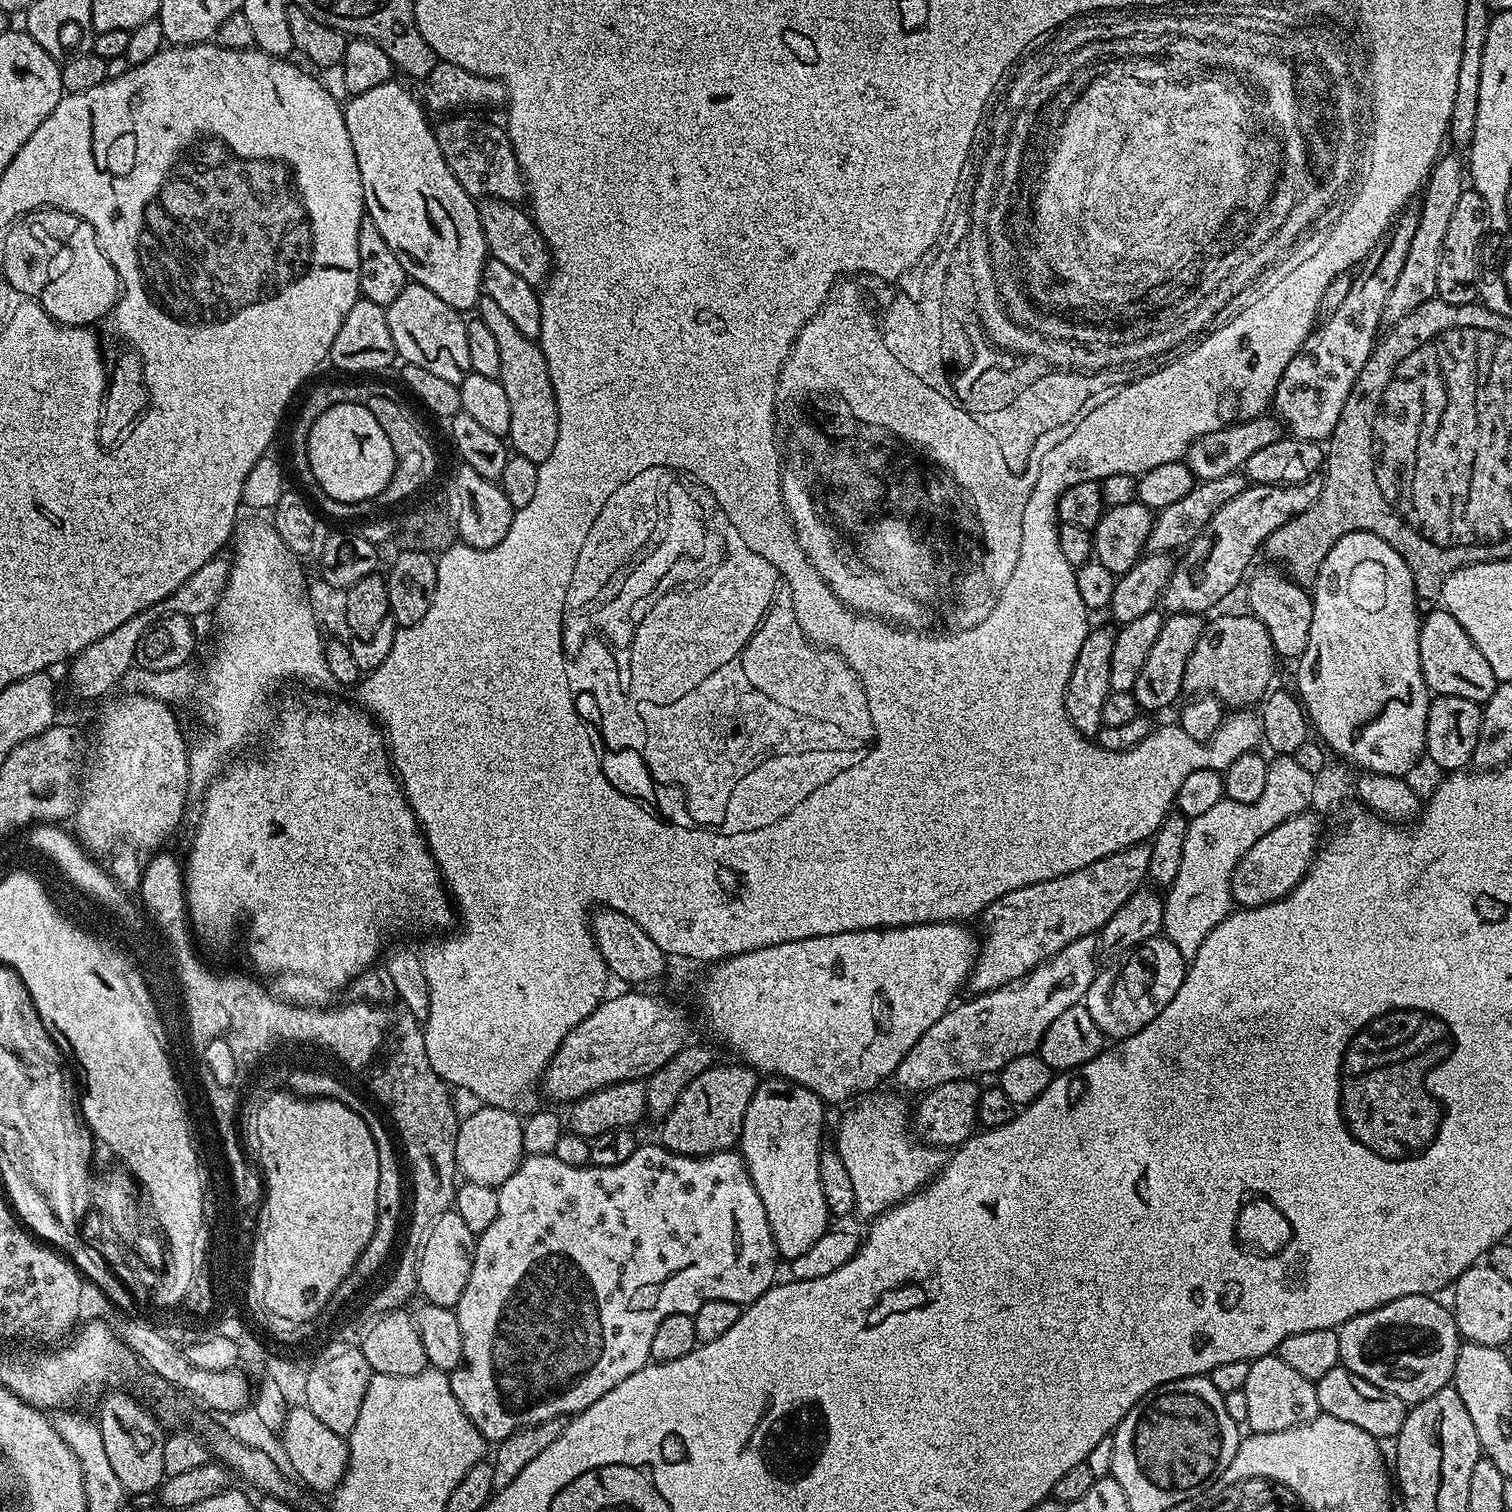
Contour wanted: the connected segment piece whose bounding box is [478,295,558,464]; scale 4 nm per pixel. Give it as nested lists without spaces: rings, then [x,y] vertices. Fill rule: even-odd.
[[[481,295],[478,305],[478,319],[486,322],[498,341],[498,354],[502,357],[502,370],[499,382],[506,390],[510,401],[510,430],[507,439],[515,455],[530,458],[530,462],[541,464],[550,458],[554,442],[558,442],[558,406],[554,398],[554,386],[550,382],[550,370],[537,341],[526,338],[518,326],[510,322],[510,317],[498,307],[494,298]]]

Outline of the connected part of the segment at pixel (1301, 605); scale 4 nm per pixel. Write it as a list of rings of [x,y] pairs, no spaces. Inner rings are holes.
[[[1272,568],[1266,569],[1265,572],[1251,573],[1252,581],[1251,576],[1247,581],[1247,584],[1249,583],[1247,611],[1257,616],[1262,626],[1266,626],[1277,657],[1299,658],[1306,650],[1306,642],[1310,642],[1313,597],[1309,593],[1307,596],[1304,593],[1307,591],[1301,585],[1289,580],[1283,571]]]

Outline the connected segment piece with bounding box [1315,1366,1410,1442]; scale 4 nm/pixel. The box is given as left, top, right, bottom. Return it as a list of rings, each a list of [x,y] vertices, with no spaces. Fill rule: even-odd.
[[[1343,1366],[1322,1374],[1315,1385],[1318,1406],[1323,1415],[1342,1418],[1342,1422],[1351,1422],[1358,1426],[1358,1430],[1366,1430],[1366,1434],[1376,1437],[1380,1442],[1384,1442],[1387,1436],[1389,1439],[1398,1435],[1410,1411],[1409,1405],[1404,1404],[1402,1398],[1394,1398],[1394,1394],[1389,1394],[1387,1390],[1378,1390],[1374,1382],[1366,1382],[1366,1378]]]

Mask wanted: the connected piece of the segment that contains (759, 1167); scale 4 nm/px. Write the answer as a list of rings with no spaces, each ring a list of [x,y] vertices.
[[[764,1078],[754,1090],[754,1098],[750,1098],[750,1106],[746,1106],[746,1118],[742,1122],[742,1134],[738,1151],[744,1157],[744,1165],[752,1179],[754,1190],[762,1198],[762,1206],[766,1206],[766,1218],[770,1222],[772,1237],[776,1243],[777,1253],[791,1262],[798,1254],[806,1254],[822,1234],[830,1230],[830,1213],[826,1206],[824,1183],[820,1177],[820,1149],[824,1136],[825,1101],[820,1099],[814,1090],[806,1090],[806,1086],[795,1084],[779,1078]]]

